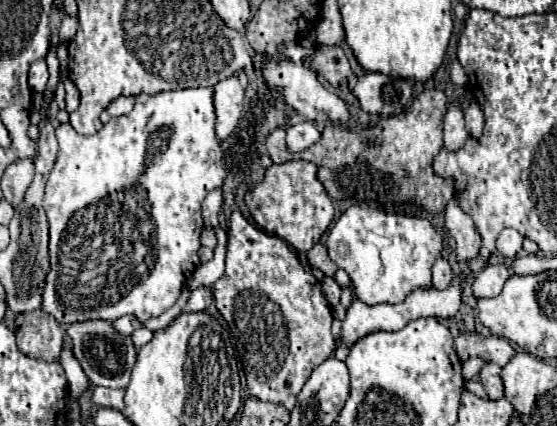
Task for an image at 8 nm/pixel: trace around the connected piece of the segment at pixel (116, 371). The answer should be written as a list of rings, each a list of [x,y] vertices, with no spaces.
[[[89,320],[85,324],[71,324],[71,326],[67,326],[67,334],[71,338],[69,346],[71,346],[73,354],[77,356],[87,378],[95,386],[125,388],[129,384],[129,374],[131,374],[131,368],[137,358],[135,346],[131,344],[129,336],[119,338],[119,334],[115,334],[111,322],[105,322],[105,320]]]

